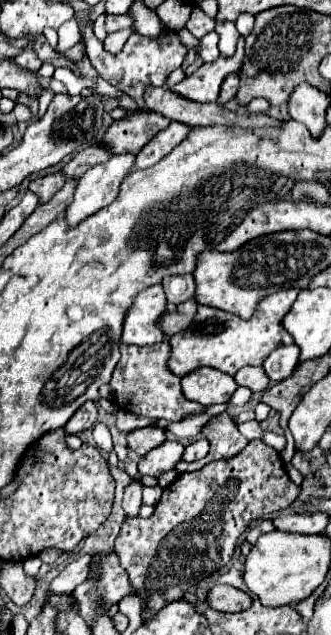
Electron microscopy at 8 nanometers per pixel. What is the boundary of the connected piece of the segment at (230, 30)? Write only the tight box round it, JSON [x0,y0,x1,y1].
[215,22,239,56]

